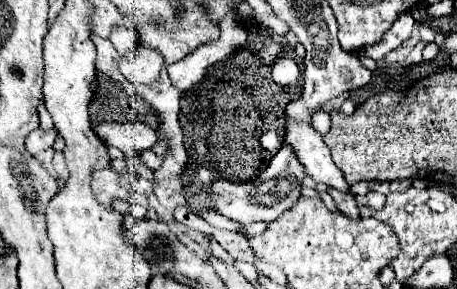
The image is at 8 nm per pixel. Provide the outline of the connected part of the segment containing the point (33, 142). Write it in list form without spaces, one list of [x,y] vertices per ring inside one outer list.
[[[41,129],[31,131],[31,133],[29,133],[29,137],[25,139],[27,153],[29,153],[29,155],[33,155],[33,157],[37,157],[43,149],[53,147],[55,137],[57,137],[57,131],[55,131],[55,129],[53,129],[53,131],[47,131],[47,133],[45,133],[45,131],[41,131]]]

